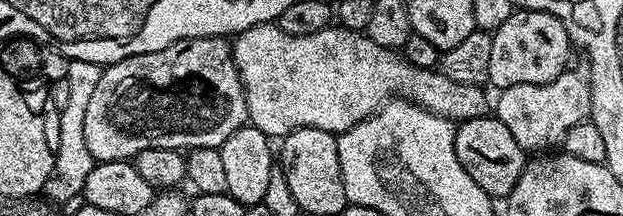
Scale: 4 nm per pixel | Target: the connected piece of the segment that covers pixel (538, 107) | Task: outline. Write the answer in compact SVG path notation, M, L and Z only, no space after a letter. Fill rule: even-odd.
M572 72L560 74L555 80L545 84L515 84L511 88L500 91L495 98L495 117L507 124L511 136L515 136L515 144L519 144L526 152L545 152L548 146L564 143L567 132L575 128L575 124L589 118L591 108L591 92L588 81Z

